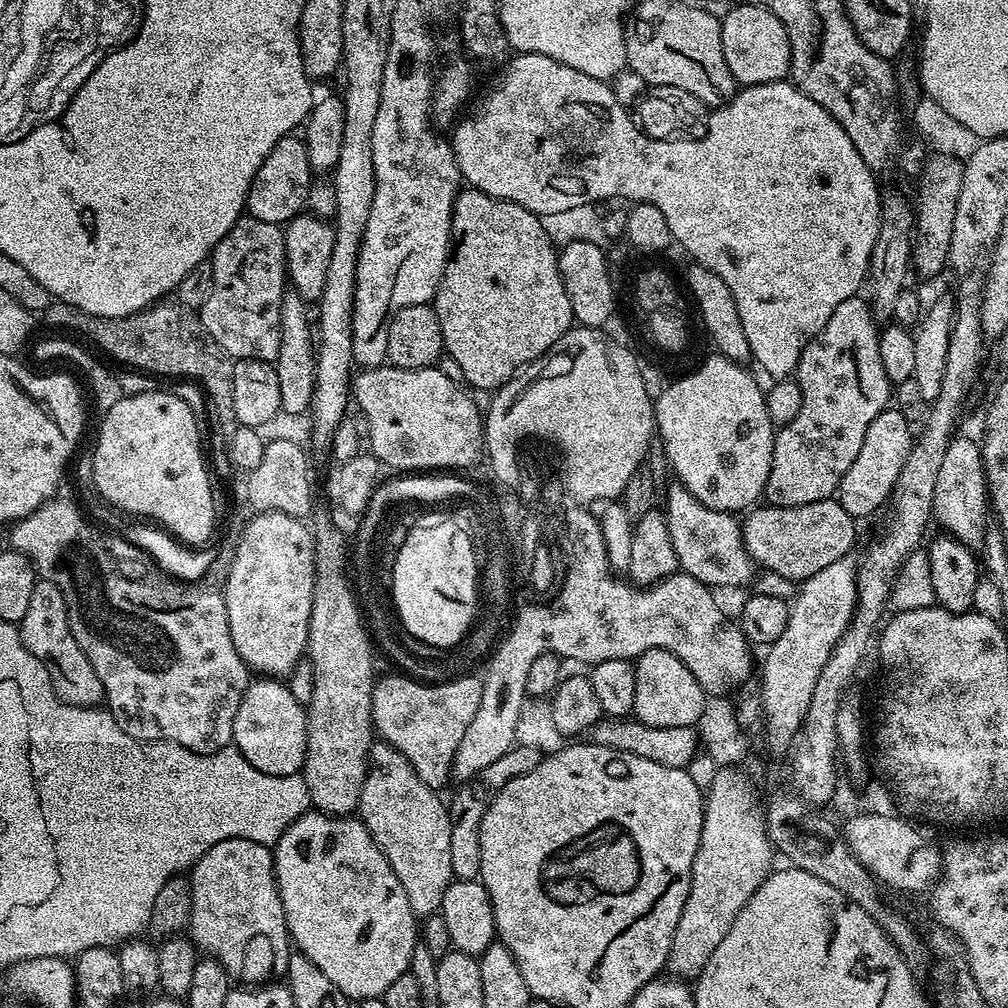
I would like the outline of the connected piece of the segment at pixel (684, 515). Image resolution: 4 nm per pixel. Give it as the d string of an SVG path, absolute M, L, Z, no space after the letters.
M679 482L669 483L667 490L668 505L663 506L662 512L668 522L670 542L674 542L677 565L713 589L750 583L754 565L744 549L741 521L733 513L718 512L700 504Z

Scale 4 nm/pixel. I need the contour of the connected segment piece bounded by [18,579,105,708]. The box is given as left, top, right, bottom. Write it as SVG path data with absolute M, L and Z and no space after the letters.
M37 579L34 594L30 594L30 606L26 606L26 614L18 622L18 631L24 648L46 666L57 700L79 708L94 708L105 703L102 682L70 630L66 602L54 582Z

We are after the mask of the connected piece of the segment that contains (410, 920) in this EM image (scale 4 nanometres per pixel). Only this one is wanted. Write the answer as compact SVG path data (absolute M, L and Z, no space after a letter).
M309 810L274 845L272 865L291 943L342 994L356 1002L371 996L383 997L390 982L409 971L412 952L418 943L418 920L410 910L410 902L406 902L406 890L402 890L398 874L394 874L386 854L374 842L363 820Z

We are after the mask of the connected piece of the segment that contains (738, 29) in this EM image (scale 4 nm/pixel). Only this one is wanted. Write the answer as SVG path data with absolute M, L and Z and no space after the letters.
M736 8L722 16L720 45L728 72L737 85L775 84L789 75L792 47L788 41L788 31L784 29L783 22L765 8Z

